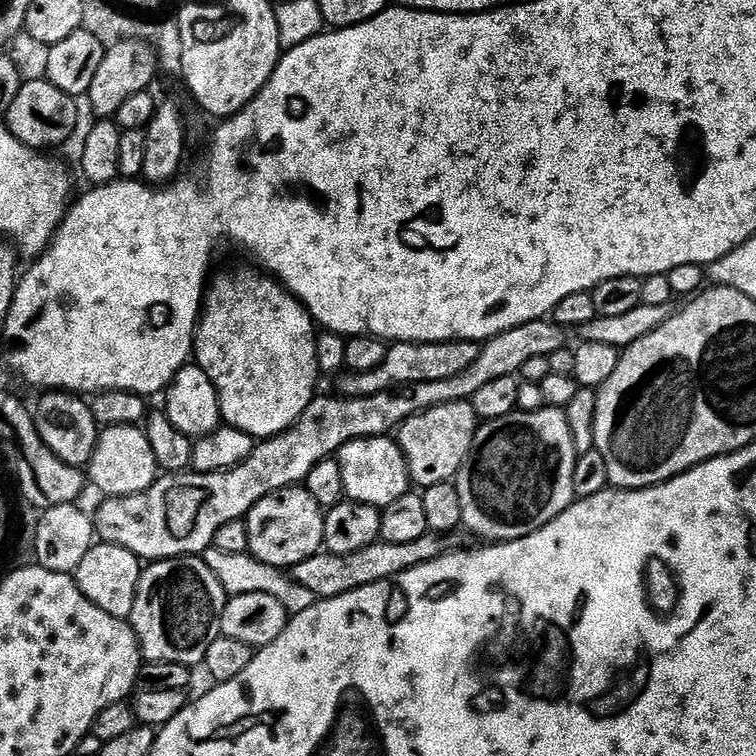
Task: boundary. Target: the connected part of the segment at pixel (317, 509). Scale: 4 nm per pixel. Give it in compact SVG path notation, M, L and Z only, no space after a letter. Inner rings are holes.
M303 486L283 488L271 492L250 509L246 517L248 525L248 552L261 560L261 565L290 570L298 562L310 558L324 548L325 509L314 502Z

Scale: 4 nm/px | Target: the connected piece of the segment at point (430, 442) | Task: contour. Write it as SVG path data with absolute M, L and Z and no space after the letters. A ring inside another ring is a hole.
M454 398L449 404L435 404L408 417L398 429L398 443L408 460L408 475L421 489L449 483L463 469L476 437L478 417L467 399Z

